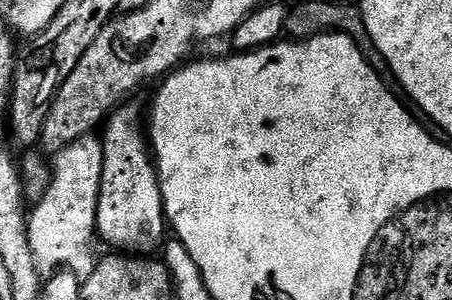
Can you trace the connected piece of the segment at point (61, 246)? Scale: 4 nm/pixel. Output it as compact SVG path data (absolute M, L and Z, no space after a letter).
M90 134L83 138L77 138L71 146L67 146L61 152L56 153L55 159L52 161L53 177L51 178L51 186L47 190L47 194L43 194L43 202L34 205L27 218L29 222L29 241L31 242L31 250L35 254L37 268L43 274L52 274L64 270L71 274L75 274L75 278L85 281L87 278L91 278L91 274L97 269L98 257L96 255L93 256L93 240L95 244L95 237L97 236L97 207L99 206L99 192L101 190L101 183L103 182L104 158L105 141L97 134Z

